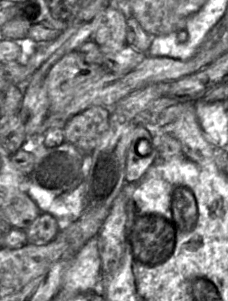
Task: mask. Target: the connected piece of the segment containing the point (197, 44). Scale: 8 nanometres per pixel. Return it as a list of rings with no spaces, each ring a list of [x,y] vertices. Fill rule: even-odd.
[[[187,21],[185,30],[188,35],[185,42],[178,40],[178,32],[152,37],[152,43],[147,54],[149,56],[169,57],[182,61],[192,59],[201,47],[205,37],[201,35],[198,27],[187,24]]]

